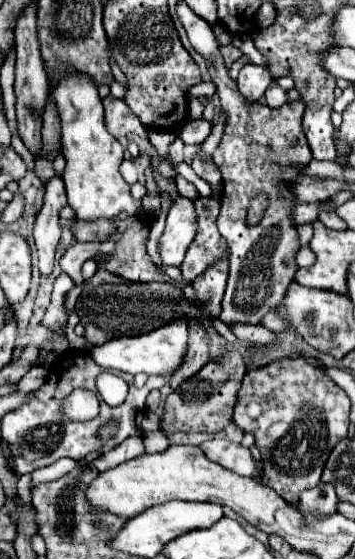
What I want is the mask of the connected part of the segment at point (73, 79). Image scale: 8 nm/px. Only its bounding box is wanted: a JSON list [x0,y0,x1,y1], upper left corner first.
[52,74,142,220]

